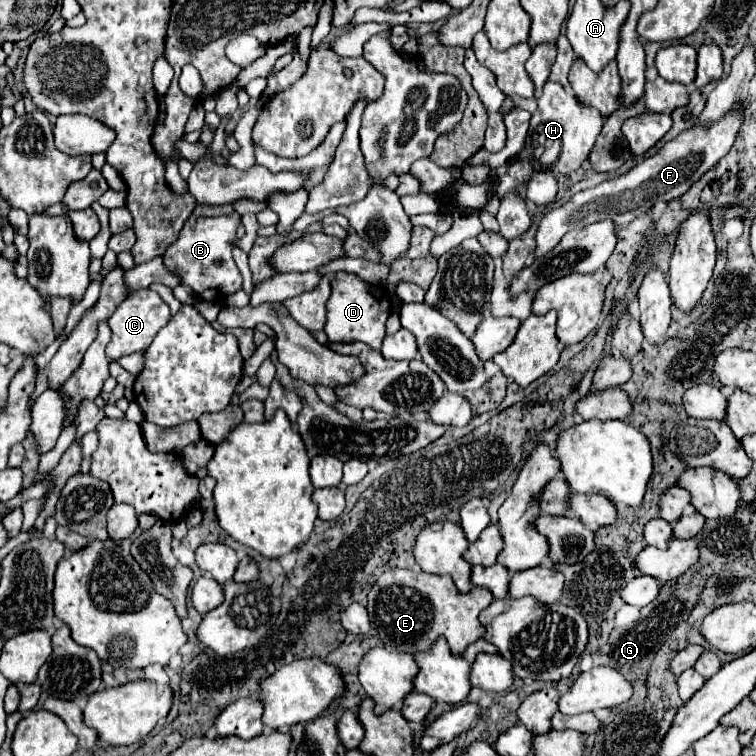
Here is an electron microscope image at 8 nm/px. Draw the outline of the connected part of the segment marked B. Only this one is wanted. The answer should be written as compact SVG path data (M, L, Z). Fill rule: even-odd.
M237 213L229 217L195 217L191 215L175 245L165 251L167 267L181 277L181 283L191 287L199 297L227 297L241 289L243 277L233 261L231 249L235 245L235 231L241 223Z

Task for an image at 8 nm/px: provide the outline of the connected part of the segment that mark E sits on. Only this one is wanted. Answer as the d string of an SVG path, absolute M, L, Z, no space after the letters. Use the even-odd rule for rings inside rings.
M387 569L377 581L375 585L369 589L367 595L367 611L371 617L371 625L377 631L377 635L381 637L381 641L387 647L395 647L399 651L407 651L407 653L415 653L415 651L425 651L439 635L443 635L451 647L453 655L461 655L461 651L465 651L465 647L477 639L483 637L483 627L479 625L479 611L483 611L485 607L489 607L493 595L491 591L487 591L485 587L471 587L469 593L459 593L457 587L453 585L451 577L447 575L431 575L431 573L415 573L409 569Z

